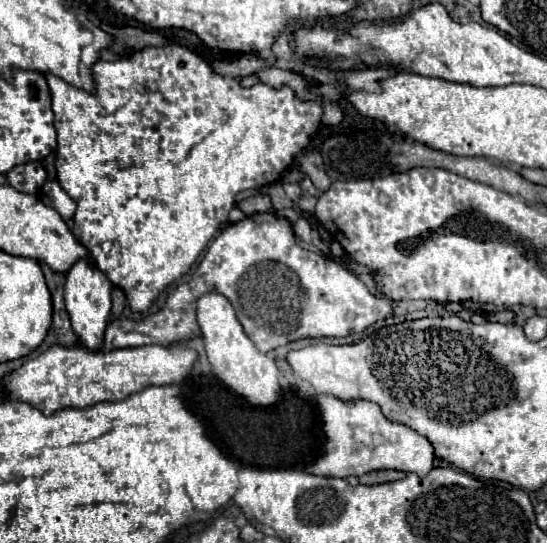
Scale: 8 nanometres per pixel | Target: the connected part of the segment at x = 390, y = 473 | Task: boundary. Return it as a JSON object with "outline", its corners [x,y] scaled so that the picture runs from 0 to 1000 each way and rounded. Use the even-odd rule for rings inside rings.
{"outline":[[[687,866],[687,869],[673,869],[665,877],[658,877],[658,891],[702,891],[702,888],[720,888],[720,884],[735,884],[742,873],[728,869],[728,866]]]}

